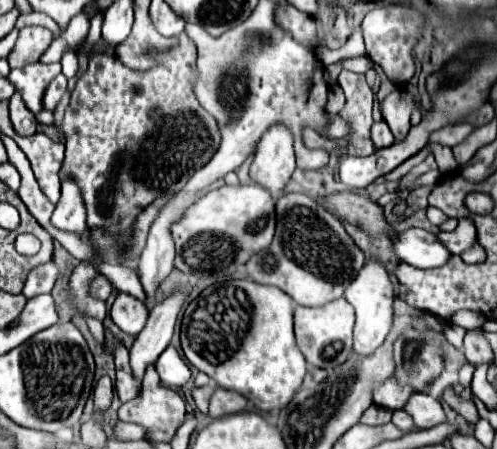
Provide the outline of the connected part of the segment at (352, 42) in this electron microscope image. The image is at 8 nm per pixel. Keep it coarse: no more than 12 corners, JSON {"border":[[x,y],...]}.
{"border":[[361,26],[353,30],[337,60],[366,57],[369,69],[374,62],[365,54]]}

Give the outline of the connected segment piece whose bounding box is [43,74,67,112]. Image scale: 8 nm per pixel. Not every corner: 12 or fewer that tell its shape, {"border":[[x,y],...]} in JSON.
{"border":[[63,74],[51,82],[43,98],[45,110],[55,110],[67,92]]}

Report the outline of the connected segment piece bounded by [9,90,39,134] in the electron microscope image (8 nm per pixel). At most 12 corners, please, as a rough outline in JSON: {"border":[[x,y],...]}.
{"border":[[17,90],[11,96],[11,122],[19,134],[35,134],[39,122]]}

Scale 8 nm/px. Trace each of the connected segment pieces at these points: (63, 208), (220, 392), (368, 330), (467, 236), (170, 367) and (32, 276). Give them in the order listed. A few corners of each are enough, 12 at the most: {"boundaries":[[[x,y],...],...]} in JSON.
{"boundaries":[[[73,178],[61,182],[51,224],[83,234],[87,210]],[[217,388],[209,416],[221,418],[245,410],[239,392]],[[371,258],[345,290],[353,348],[373,354],[393,326],[393,284]],[[459,220],[455,232],[439,232],[451,254],[475,244],[475,226]],[[169,346],[155,362],[165,386],[183,386],[191,378],[187,364]],[[55,262],[29,272],[21,294],[33,298],[51,292],[57,280]]]}

